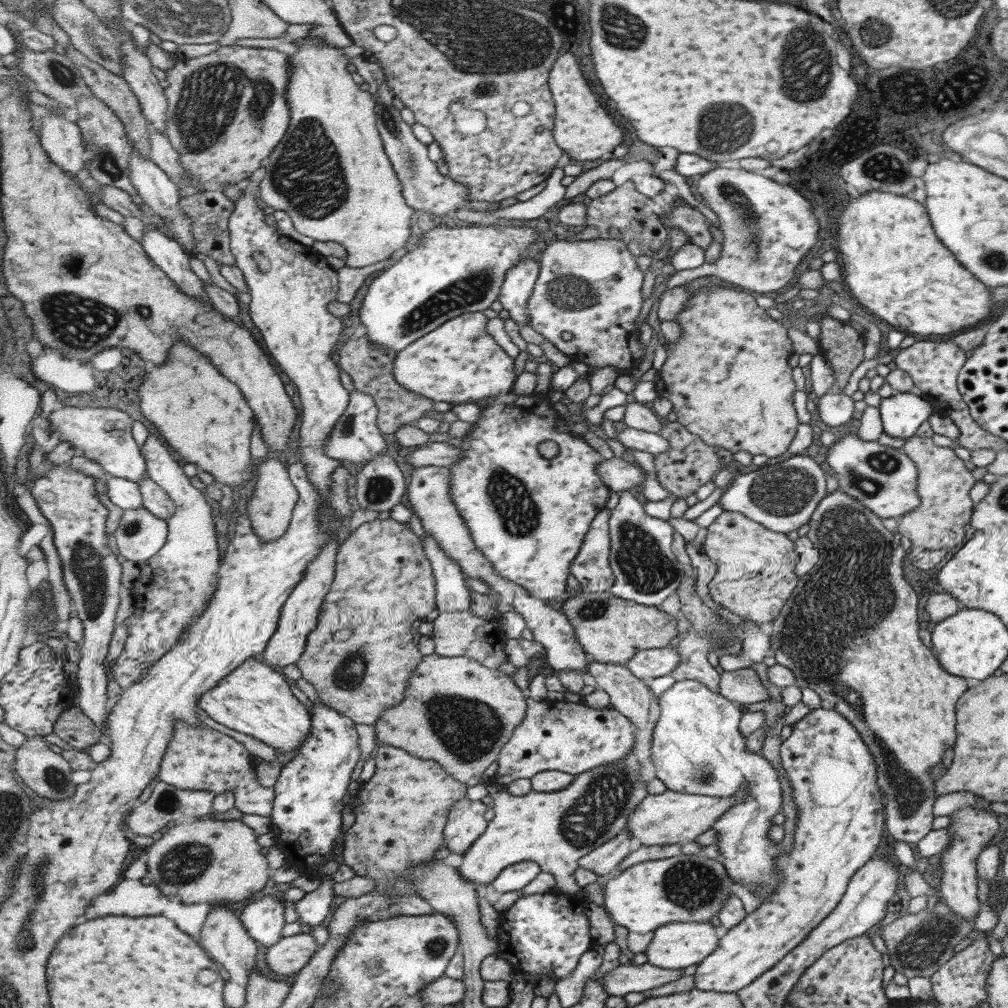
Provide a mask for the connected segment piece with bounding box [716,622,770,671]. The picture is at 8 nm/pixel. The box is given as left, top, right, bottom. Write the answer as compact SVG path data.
M746 622L742 626L741 652L718 655L716 665L723 671L748 668L752 663L760 663L766 649L770 648L769 637L759 631L754 623Z

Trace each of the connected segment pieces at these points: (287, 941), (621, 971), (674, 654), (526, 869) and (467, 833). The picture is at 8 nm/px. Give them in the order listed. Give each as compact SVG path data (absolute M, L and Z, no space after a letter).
M301 933L292 937L281 937L275 945L270 946L265 956L267 968L277 978L289 978L310 965L310 960L318 953L320 944L312 933Z
M649 962L641 966L623 964L597 980L601 980L601 984L609 992L609 996L624 997L629 992L645 994L651 989L665 986L665 984L683 977L683 972L685 970L667 970L655 967Z
M674 643L665 648L639 651L630 662L627 662L627 666L633 674L641 678L659 678L671 674L681 661L682 656Z
M523 861L507 866L501 874L490 885L499 892L511 892L511 890L521 890L527 884L531 884L539 874L542 866L533 861Z
M464 798L451 809L444 834L445 853L450 851L463 856L470 850L490 824L487 820L489 807L481 801Z

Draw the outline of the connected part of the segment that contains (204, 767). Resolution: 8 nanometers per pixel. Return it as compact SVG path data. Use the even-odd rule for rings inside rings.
M176 720L174 740L168 746L159 780L191 790L208 790L218 794L233 791L236 796L236 808L244 814L258 814L271 817L274 813L276 790L265 788L257 782L254 757L249 750L235 738L222 734L213 728L192 726L184 720Z

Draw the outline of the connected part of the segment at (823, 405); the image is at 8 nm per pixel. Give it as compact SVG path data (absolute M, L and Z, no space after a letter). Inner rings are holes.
M839 391L827 392L814 400L819 418L827 426L845 424L849 418L856 416L851 397Z

